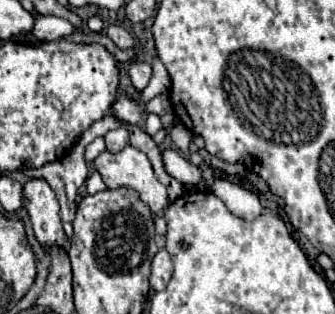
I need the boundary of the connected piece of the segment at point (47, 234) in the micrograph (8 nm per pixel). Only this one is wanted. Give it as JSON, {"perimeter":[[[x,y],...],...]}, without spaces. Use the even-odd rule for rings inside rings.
{"perimeter":[[[31,179],[23,185],[23,197],[25,207],[31,215],[35,237],[51,247],[51,245],[63,245],[65,233],[59,219],[59,203],[45,179]]]}

